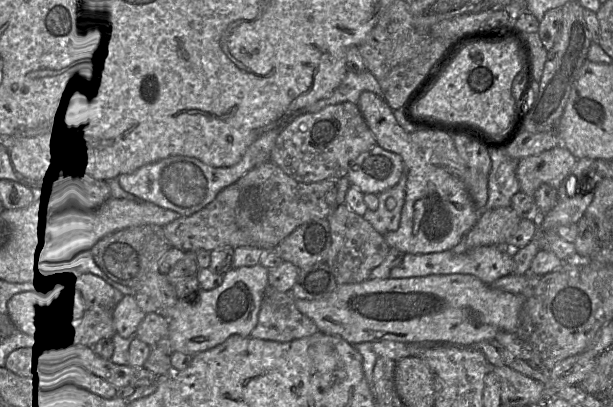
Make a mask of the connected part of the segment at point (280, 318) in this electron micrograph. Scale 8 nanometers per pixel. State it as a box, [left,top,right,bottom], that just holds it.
[250,285,318,342]

